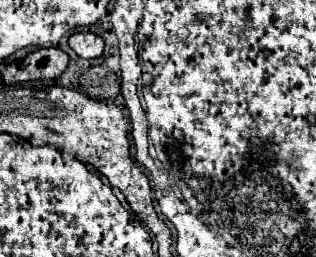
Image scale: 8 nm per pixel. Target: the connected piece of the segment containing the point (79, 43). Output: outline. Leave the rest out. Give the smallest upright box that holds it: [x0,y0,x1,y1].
[70,32,104,60]

